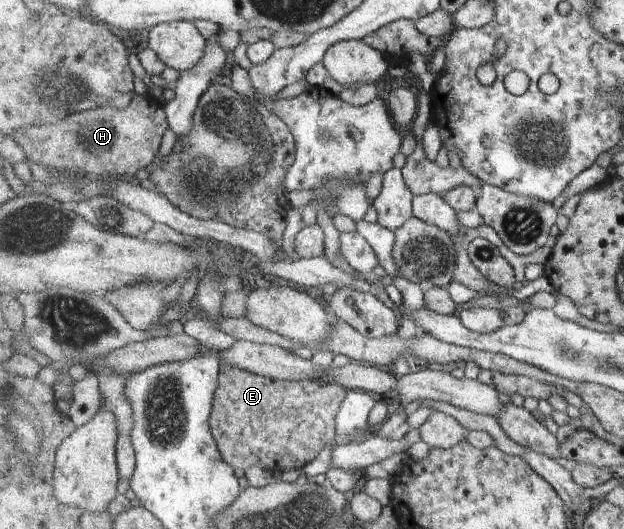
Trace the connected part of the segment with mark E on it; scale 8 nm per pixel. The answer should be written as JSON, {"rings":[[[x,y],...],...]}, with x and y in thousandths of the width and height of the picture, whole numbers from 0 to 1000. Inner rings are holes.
{"rings":[[[364,684],[354,686],[354,696],[351,703],[349,733],[343,739],[343,777],[337,788],[337,802],[340,807],[340,817],[343,819],[345,830],[349,834],[349,843],[356,862],[361,866],[362,873],[367,873],[375,883],[383,883],[383,887],[397,888],[402,881],[423,881],[436,888],[438,892],[450,892],[462,887],[481,885],[489,879],[492,871],[505,868],[514,849],[532,837],[538,826],[538,792],[542,790],[542,781],[545,779],[548,762],[556,750],[558,737],[548,730],[519,724],[514,716],[511,718],[479,718],[479,720],[460,720],[460,718],[438,718],[425,711],[417,711],[415,707],[407,707],[399,699],[380,694],[377,688],[369,688]]]}

